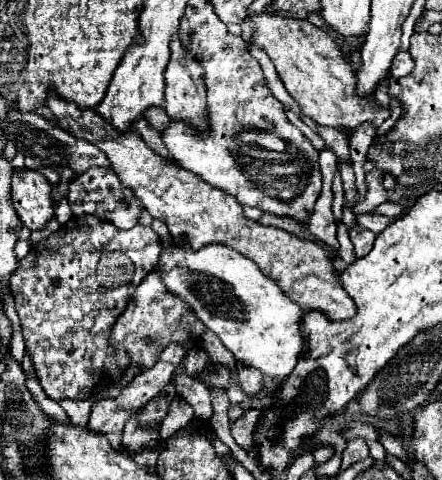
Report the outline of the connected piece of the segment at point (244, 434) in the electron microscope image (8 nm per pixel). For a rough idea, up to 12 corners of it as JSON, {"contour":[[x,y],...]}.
{"contour":[[251,408],[231,424],[235,442],[247,452],[255,452],[257,424],[261,410]]}

